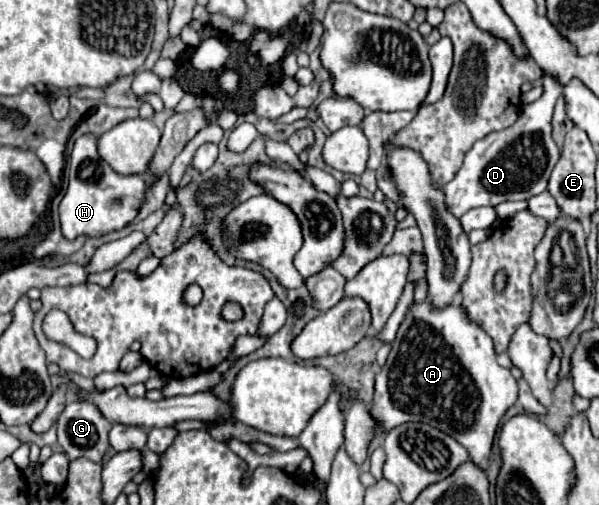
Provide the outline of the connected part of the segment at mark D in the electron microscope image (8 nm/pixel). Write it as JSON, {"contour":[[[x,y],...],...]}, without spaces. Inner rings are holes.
{"contour":[[[548,75],[542,77],[544,95],[528,105],[522,105],[518,121],[504,129],[486,135],[466,153],[464,163],[456,177],[444,185],[446,207],[454,217],[482,205],[498,205],[502,201],[530,199],[546,191],[552,169],[560,159],[560,151],[552,139],[552,111],[556,99],[562,95],[562,87]]]}

